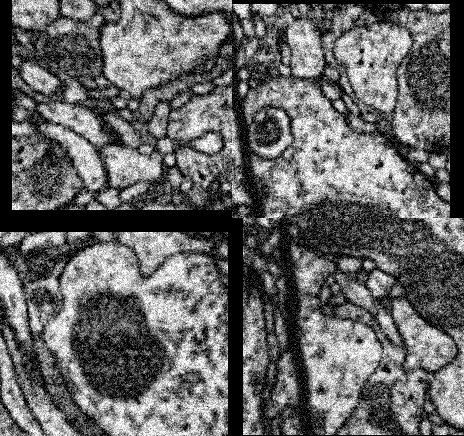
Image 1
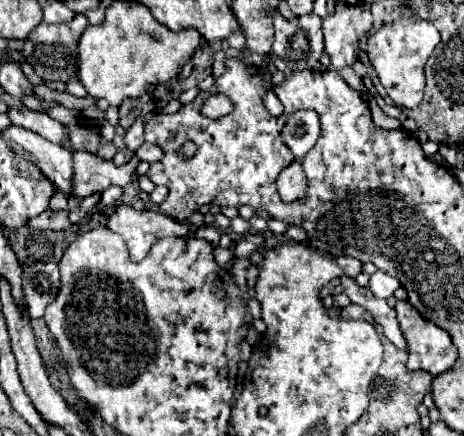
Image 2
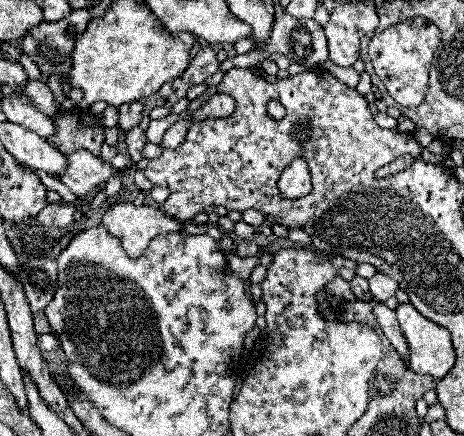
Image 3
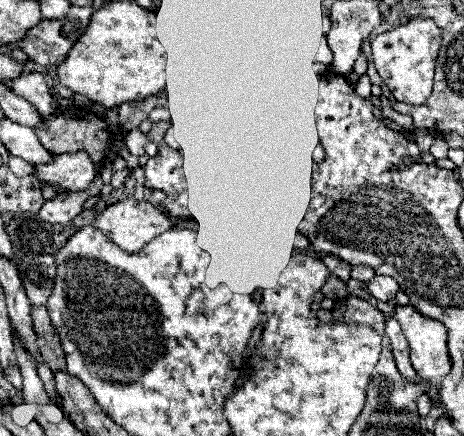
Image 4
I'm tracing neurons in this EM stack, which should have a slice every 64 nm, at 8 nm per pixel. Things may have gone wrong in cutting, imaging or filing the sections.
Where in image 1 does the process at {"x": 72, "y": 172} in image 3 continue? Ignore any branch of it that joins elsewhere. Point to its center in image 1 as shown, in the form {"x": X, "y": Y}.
{"x": 126, "y": 165}

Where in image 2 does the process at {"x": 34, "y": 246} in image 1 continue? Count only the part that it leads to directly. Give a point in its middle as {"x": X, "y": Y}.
{"x": 49, "y": 221}

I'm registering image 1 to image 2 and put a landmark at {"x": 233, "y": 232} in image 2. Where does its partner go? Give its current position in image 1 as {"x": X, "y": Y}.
{"x": 261, "y": 230}

